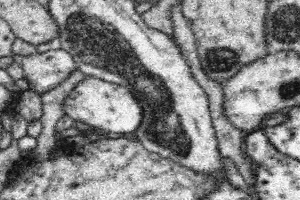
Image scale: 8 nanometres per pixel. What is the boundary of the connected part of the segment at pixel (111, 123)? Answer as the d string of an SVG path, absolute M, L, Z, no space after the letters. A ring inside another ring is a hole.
M83 76L63 99L62 108L65 116L69 116L74 122L120 135L136 130L144 115L140 102L131 90L95 76Z

